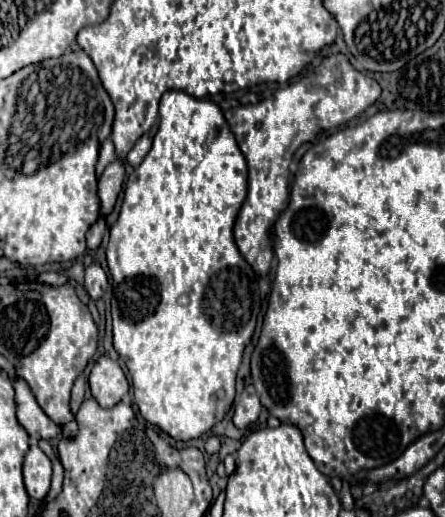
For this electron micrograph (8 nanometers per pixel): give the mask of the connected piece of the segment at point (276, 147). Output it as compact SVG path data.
M338 52L338 54L330 54L326 58L322 58L322 62L314 68L312 74L288 84L282 90L276 90L272 96L260 100L258 104L248 104L248 106L240 106L240 108L230 108L224 112L226 122L232 130L232 134L236 136L238 148L242 150L246 162L248 162L248 196L242 204L242 210L236 218L236 226L234 226L234 238L236 244L242 252L242 256L248 260L248 264L252 264L252 268L260 274L266 274L274 256L274 248L272 248L272 226L278 220L280 212L286 208L288 204L288 176L290 176L290 164L292 164L292 156L294 152L304 144L314 140L322 130L330 130L330 128L338 128L344 122L352 120L358 112L370 108L378 98L380 98L380 84L358 72L350 60L346 58L346 54Z

